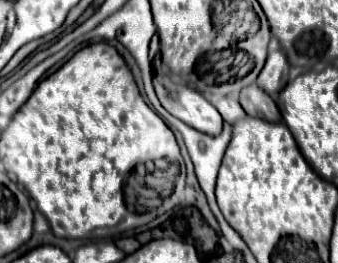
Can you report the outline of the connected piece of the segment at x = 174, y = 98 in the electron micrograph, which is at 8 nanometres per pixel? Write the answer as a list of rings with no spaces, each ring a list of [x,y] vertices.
[[[161,73],[155,75],[155,91],[161,105],[189,127],[207,133],[211,137],[221,133],[223,129],[221,113],[199,91],[193,91],[187,85],[177,85],[167,75]]]

